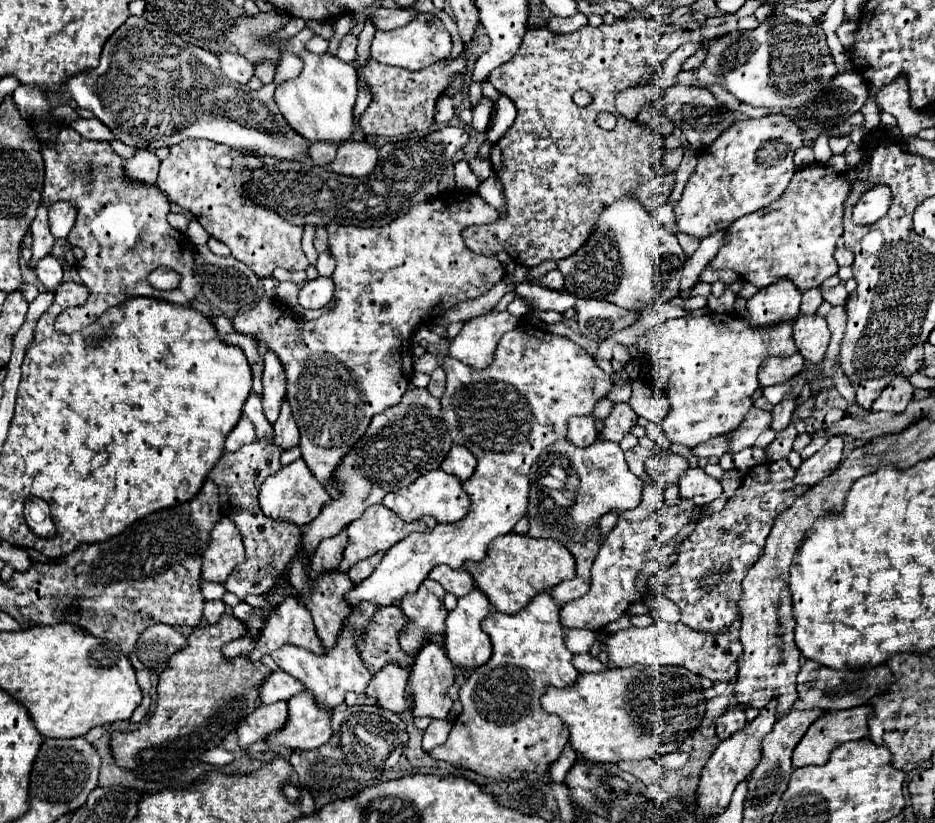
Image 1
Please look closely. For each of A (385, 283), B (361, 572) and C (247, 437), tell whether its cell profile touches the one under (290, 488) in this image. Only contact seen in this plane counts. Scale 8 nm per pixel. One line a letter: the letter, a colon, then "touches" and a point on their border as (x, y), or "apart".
A: touches (316, 478)
B: apart
C: apart

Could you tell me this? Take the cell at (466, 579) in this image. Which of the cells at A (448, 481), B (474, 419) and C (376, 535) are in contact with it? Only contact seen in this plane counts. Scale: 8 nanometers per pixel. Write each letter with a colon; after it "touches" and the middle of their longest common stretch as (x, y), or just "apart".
A: apart
B: touches (446, 565)
C: apart

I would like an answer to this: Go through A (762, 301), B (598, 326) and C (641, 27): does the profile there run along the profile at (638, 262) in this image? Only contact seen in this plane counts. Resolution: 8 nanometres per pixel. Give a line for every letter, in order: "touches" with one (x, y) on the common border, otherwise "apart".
A: apart
B: touches (612, 303)
C: touches (601, 211)

